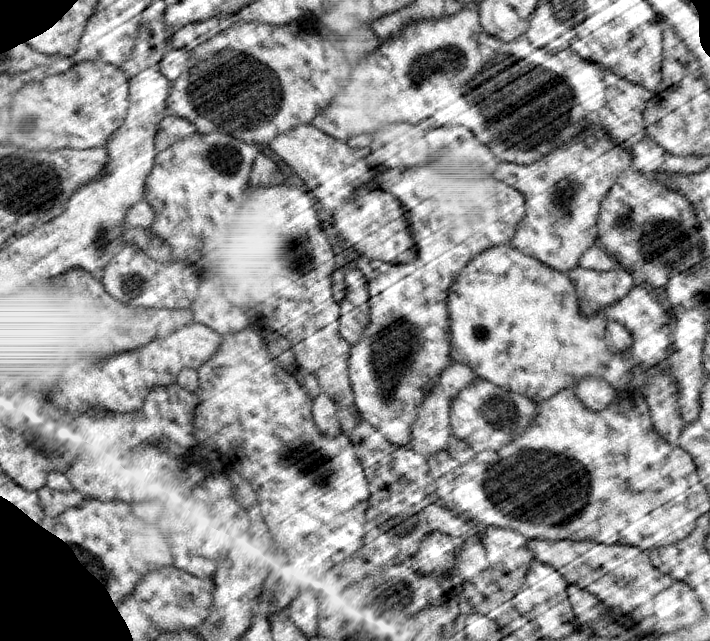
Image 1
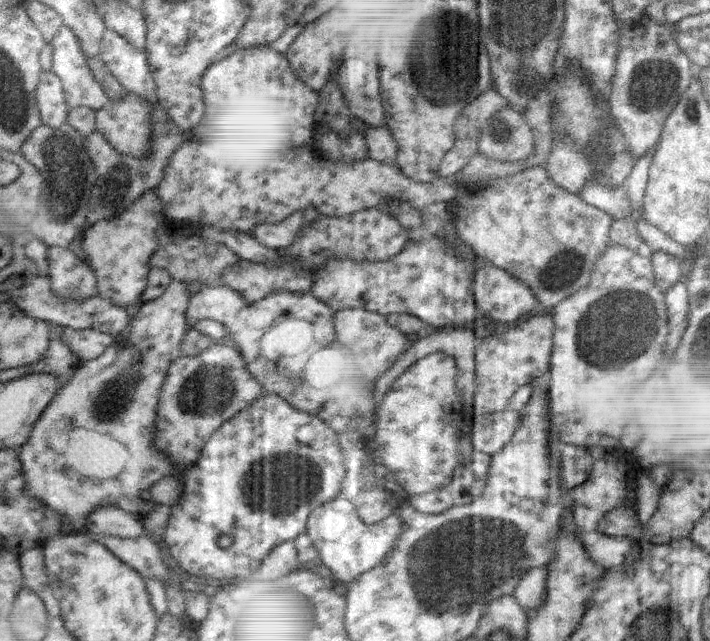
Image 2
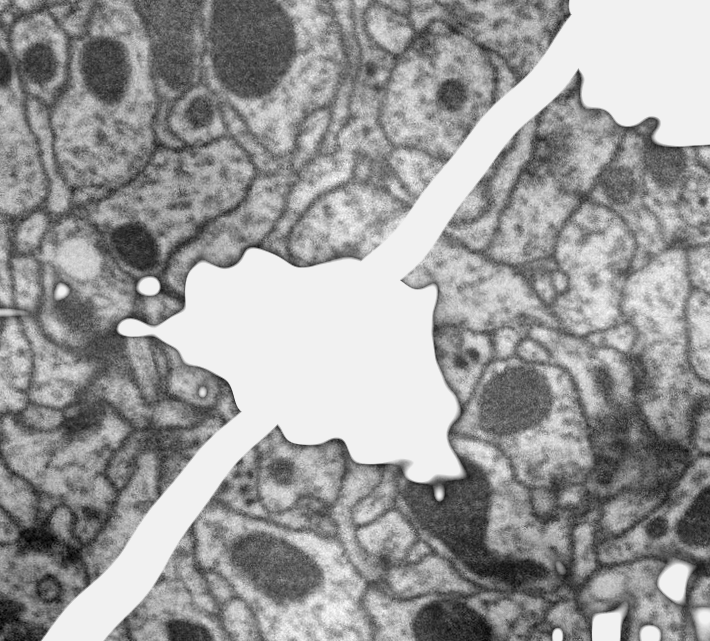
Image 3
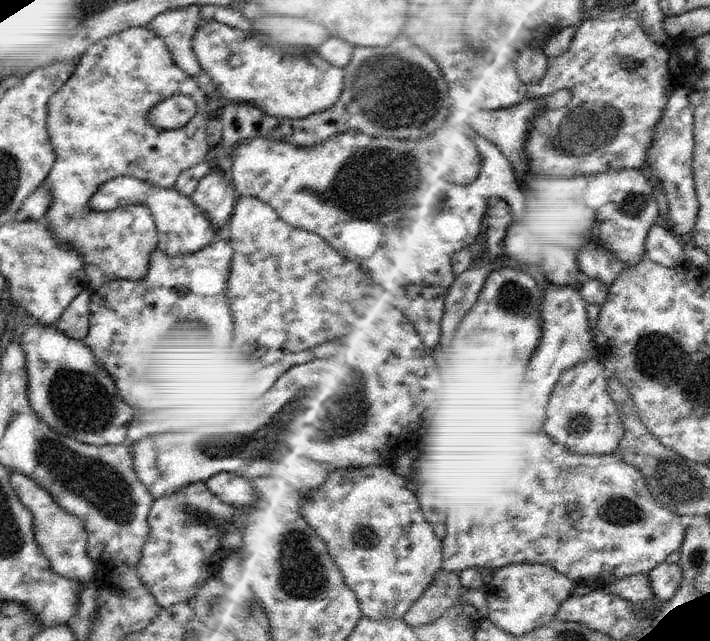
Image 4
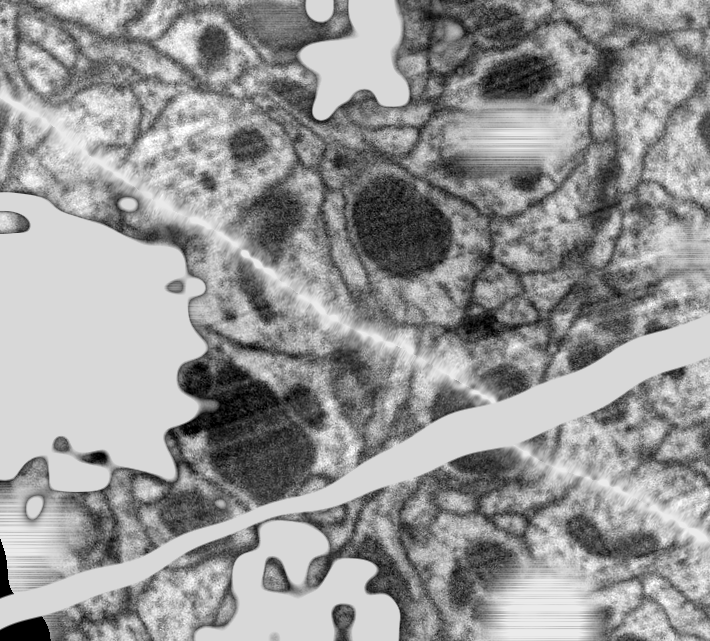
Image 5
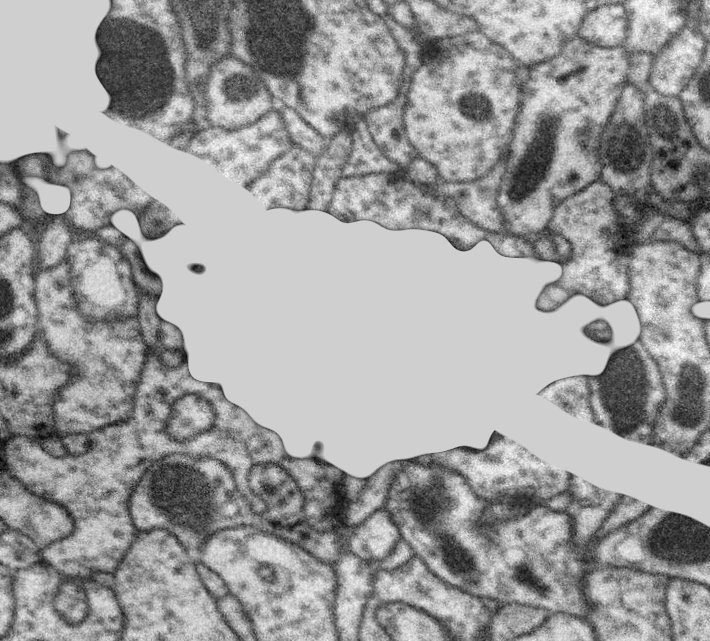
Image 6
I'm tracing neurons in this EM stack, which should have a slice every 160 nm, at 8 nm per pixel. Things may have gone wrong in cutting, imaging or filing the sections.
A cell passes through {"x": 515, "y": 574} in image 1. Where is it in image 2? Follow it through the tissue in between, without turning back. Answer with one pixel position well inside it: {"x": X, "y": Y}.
{"x": 86, "y": 344}

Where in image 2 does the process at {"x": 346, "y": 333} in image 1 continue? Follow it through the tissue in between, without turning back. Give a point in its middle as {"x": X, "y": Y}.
{"x": 374, "y": 347}

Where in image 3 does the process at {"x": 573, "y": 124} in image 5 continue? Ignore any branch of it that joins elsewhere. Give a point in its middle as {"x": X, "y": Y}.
{"x": 442, "y": 93}

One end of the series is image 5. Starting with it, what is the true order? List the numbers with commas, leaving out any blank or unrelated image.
5, 4, 6, 3, 2, 1

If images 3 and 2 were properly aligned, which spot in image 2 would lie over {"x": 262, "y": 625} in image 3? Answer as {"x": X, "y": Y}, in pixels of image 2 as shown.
{"x": 459, "y": 616}

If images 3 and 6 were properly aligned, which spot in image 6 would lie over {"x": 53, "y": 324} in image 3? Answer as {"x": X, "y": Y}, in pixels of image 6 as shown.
{"x": 62, "y": 359}

